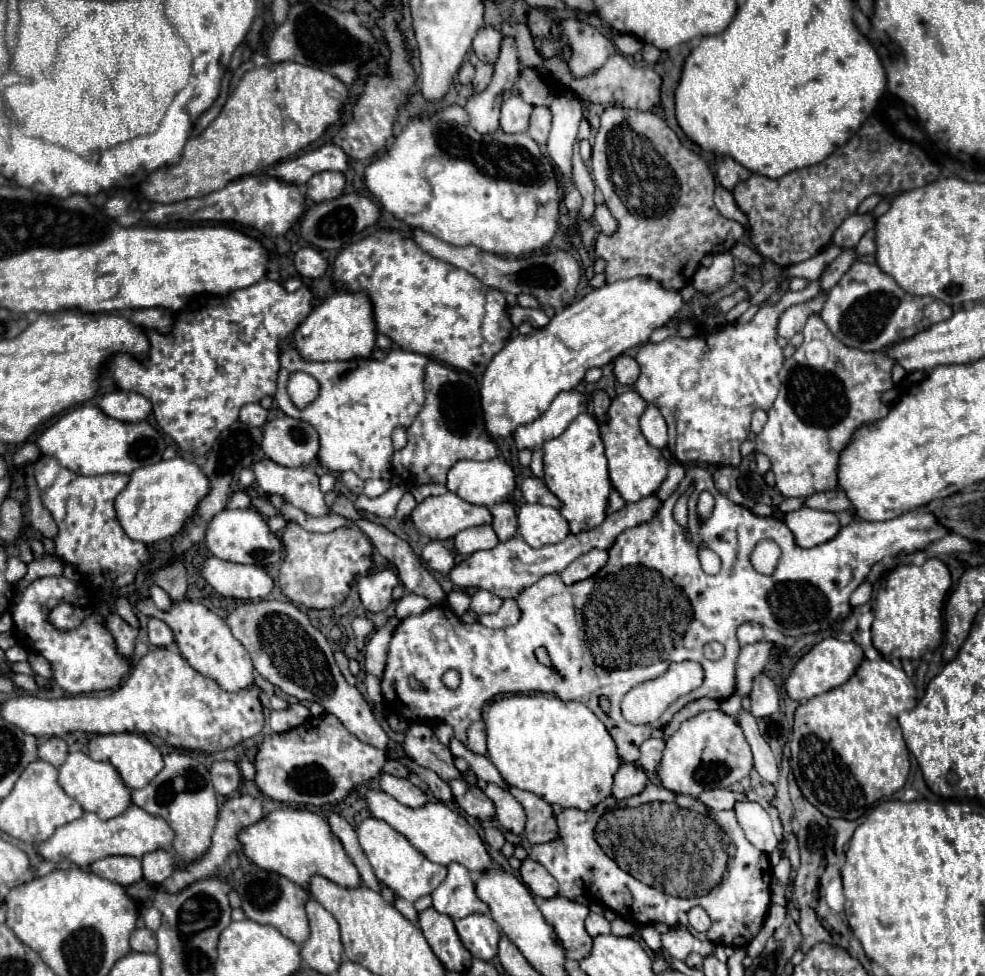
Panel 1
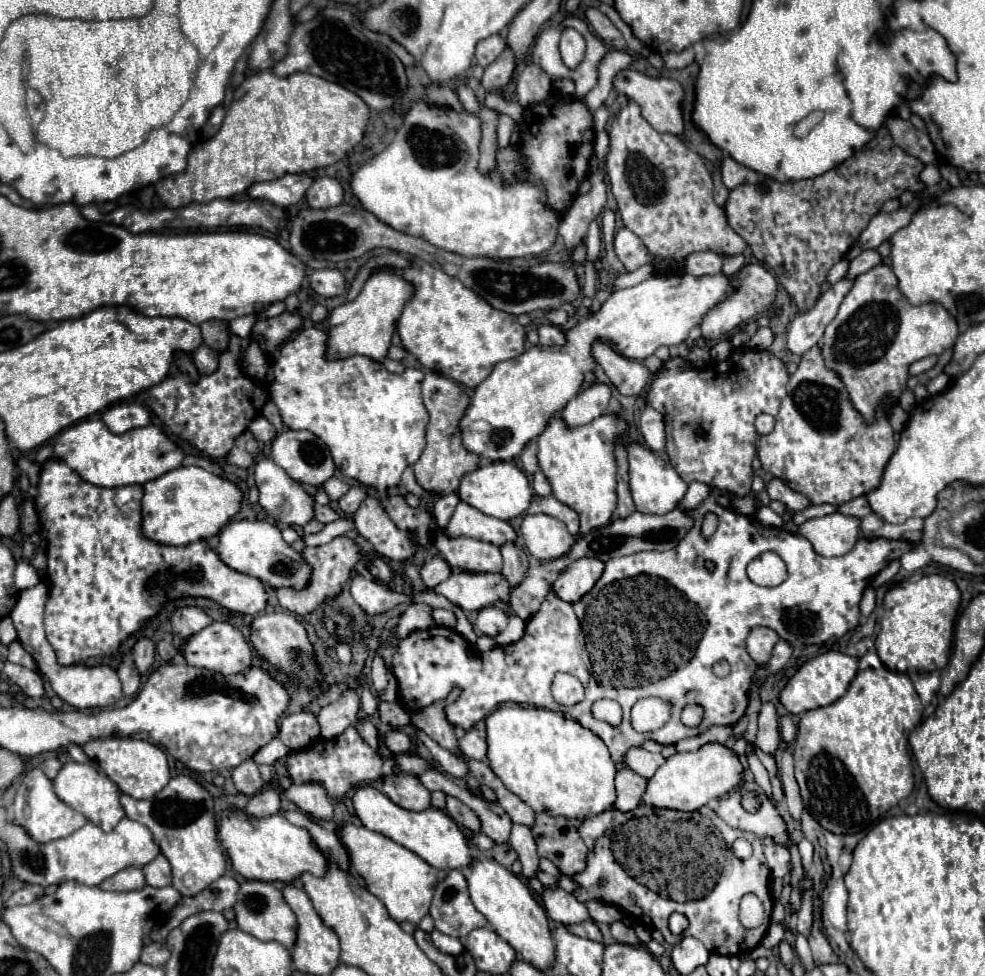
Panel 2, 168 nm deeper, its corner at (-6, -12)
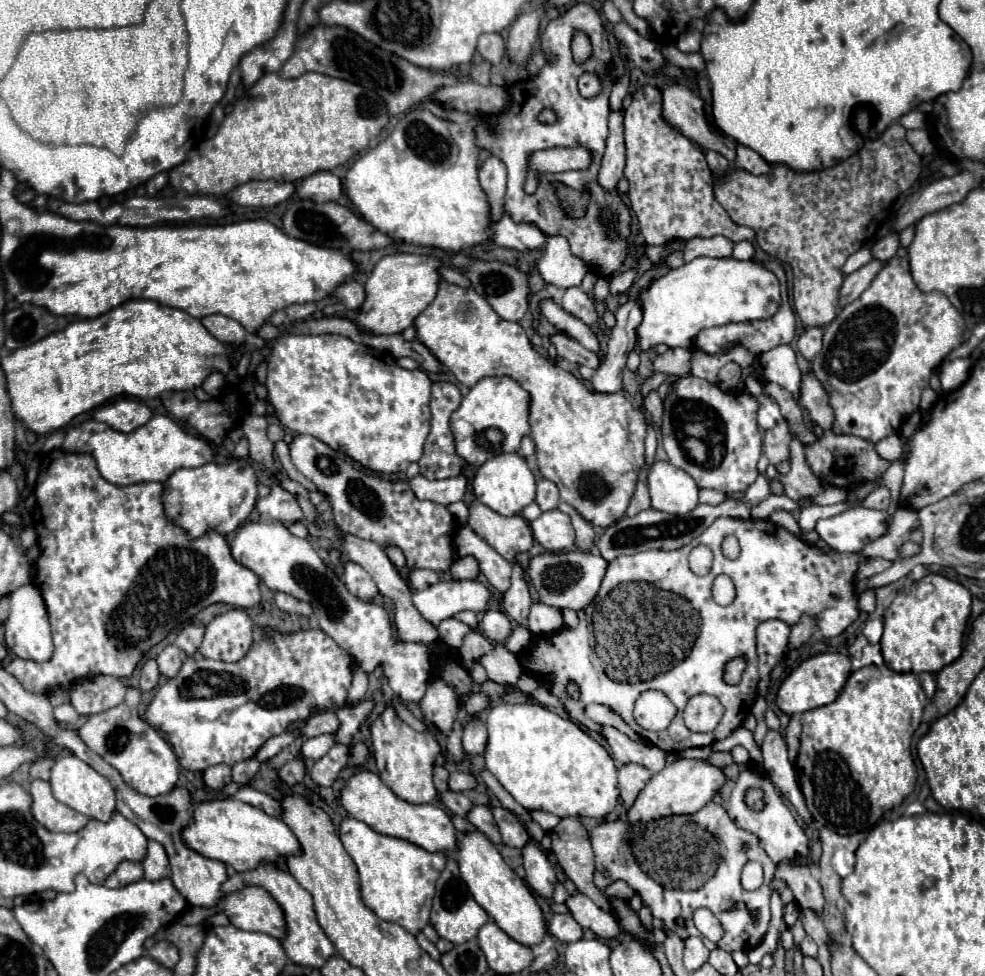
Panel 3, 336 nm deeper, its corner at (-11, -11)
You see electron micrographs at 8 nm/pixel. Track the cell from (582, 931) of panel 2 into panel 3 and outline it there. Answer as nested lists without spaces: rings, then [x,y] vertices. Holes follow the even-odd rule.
[[[552,914],[546,922],[546,930],[560,942],[576,942],[582,938],[582,928],[570,914]]]

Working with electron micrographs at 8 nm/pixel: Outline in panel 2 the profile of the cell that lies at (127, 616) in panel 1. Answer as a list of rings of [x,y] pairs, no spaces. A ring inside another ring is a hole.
[[[141,637],[133,647],[133,659],[141,673],[149,671],[149,667],[153,665],[153,659],[155,659],[155,643],[149,637]]]

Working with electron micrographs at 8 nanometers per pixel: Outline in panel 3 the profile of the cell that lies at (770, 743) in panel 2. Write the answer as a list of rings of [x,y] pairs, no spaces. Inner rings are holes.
[[[768,730],[762,744],[762,756],[764,756],[764,772],[770,778],[770,782],[780,790],[780,794],[786,800],[790,800],[790,804],[796,808],[802,820],[806,824],[812,824],[812,814],[806,808],[804,794],[800,792],[794,766],[790,764],[786,754],[786,742],[780,732]]]

